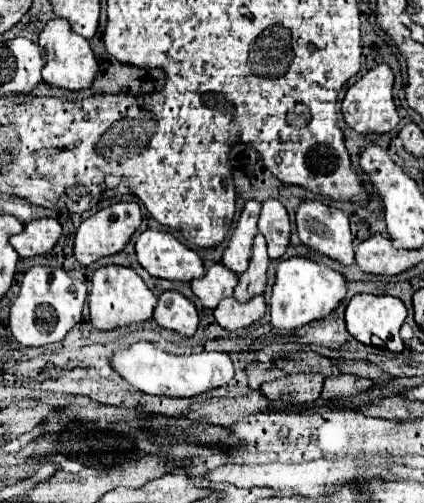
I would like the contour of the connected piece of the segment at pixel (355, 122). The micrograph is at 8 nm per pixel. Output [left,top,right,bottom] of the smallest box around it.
[341,65,399,135]

